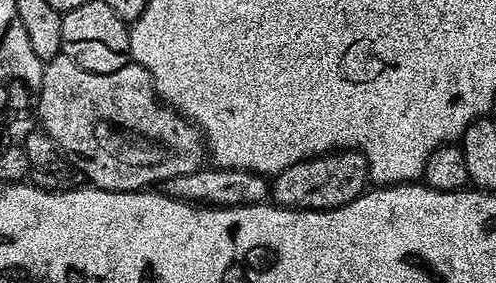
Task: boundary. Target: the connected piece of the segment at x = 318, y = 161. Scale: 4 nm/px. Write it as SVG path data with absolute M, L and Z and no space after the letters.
M357 150L328 152L325 156L314 156L276 172L270 181L269 196L274 203L281 204L285 208L336 208L356 200L368 187L370 174L371 168L367 164L367 159Z

